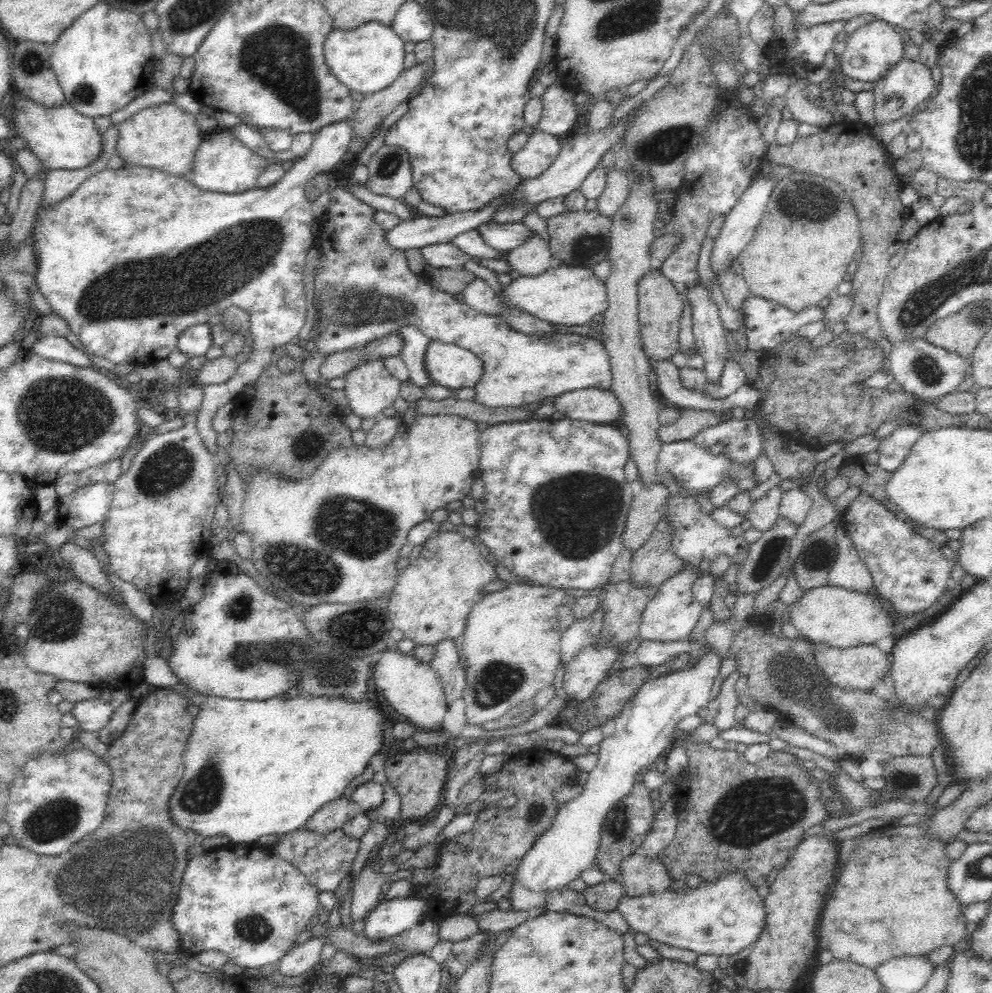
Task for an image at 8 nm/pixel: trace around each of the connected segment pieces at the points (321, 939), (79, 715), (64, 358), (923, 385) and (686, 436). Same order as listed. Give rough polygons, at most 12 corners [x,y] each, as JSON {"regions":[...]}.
{"regions":[[[328,935],[292,946],[278,973],[300,976],[321,963]],[[90,698],[74,703],[76,731],[100,731],[114,710]],[[40,336],[30,348],[36,355],[77,367],[90,358],[67,338]],[[916,338],[892,345],[894,380],[935,403],[958,390],[969,360]],[[680,408],[659,428],[663,443],[689,441],[729,417],[727,412]]]}

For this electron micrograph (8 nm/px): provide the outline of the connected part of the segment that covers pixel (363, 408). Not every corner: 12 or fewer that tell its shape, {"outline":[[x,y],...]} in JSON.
{"outline":[[383,362],[345,378],[346,406],[376,422],[392,413],[401,382]]}

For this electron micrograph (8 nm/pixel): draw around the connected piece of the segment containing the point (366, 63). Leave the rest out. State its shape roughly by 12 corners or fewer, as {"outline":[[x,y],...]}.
{"outline":[[372,21],[332,30],[330,72],[354,92],[390,86],[404,70],[405,43]]}

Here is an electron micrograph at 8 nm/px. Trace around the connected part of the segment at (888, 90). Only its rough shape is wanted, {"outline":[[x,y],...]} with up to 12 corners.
{"outline":[[904,56],[875,81],[877,124],[919,110],[938,86]]}

